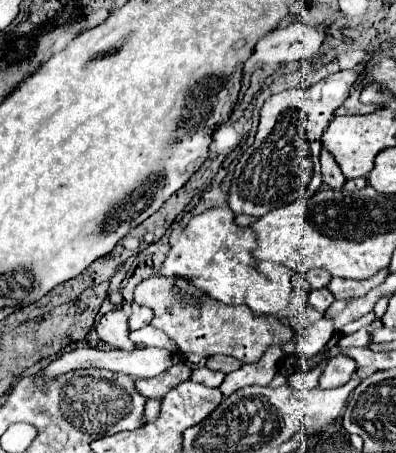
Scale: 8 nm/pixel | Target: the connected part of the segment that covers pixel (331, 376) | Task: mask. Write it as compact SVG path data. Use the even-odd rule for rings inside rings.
M337 354L327 362L327 366L319 378L319 388L339 388L351 380L355 370L357 370L355 360L351 360L349 356Z

